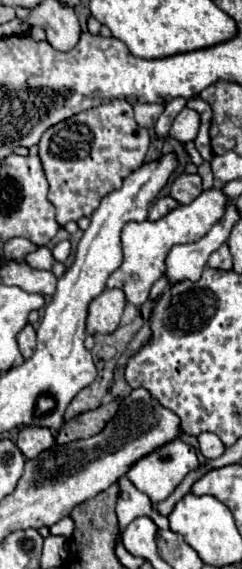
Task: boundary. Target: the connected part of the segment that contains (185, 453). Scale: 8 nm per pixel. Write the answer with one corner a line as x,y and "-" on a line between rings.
172,439
168,443
164,443
162,447
154,449
152,453
140,457
126,473
126,477
134,483
136,489
140,489
142,493
146,493
154,503
158,501
164,501
178,485
180,481
188,475
188,471
194,471
198,469
198,457
196,457
196,451
186,445
182,439

